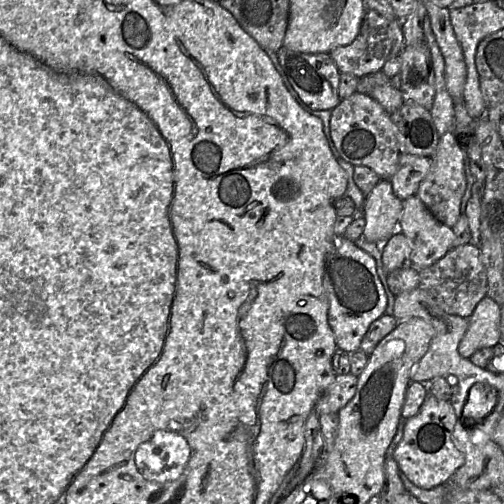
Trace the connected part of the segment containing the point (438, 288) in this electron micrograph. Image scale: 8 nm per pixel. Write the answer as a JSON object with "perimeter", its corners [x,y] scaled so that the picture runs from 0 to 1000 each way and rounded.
{"perimeter":[[[923,484],[891,496],[859,526],[831,538],[833,567],[849,577],[887,623],[931,633],[946,603],[966,587],[966,548],[950,488]]]}

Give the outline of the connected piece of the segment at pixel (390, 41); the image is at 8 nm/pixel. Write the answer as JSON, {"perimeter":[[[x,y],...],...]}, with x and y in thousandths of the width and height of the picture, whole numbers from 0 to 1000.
{"perimeter":[[[726,18],[712,67],[704,79],[692,89],[661,97],[653,109],[675,145],[692,145],[716,155],[758,141],[762,127],[770,119],[794,111],[804,93],[796,42],[768,38],[742,20]]]}

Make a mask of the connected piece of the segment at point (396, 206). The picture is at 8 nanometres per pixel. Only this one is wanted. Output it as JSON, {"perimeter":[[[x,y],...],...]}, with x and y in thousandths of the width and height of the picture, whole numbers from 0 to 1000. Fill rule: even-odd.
{"perimeter":[[[756,355],[724,393],[720,409],[724,448],[716,472],[744,484],[764,480],[790,456],[798,411],[800,397],[782,385],[774,355]]]}

